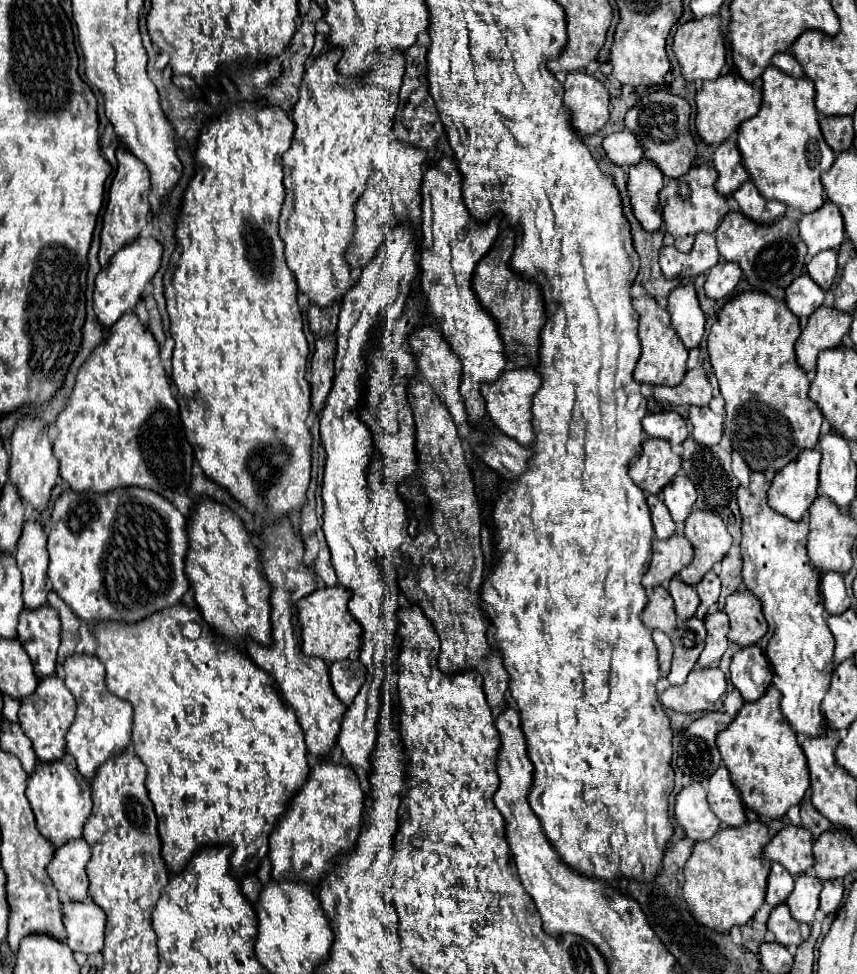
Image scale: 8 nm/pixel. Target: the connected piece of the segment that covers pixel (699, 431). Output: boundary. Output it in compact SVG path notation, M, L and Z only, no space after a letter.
M689 408L689 420L693 424L693 438L699 444L719 444L723 434L723 416L713 414L709 408Z

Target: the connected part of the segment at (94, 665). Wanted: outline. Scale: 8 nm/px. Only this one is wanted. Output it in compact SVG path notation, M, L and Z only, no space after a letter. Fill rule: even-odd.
M73 654L63 664L65 668L65 686L77 700L75 722L67 732L67 752L75 756L79 772L91 782L97 774L97 768L113 758L123 754L131 746L131 730L133 730L133 708L127 700L117 698L107 690L105 684L105 666L87 654Z

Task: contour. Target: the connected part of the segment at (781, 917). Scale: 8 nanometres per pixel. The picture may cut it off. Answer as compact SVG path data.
M779 904L771 910L767 928L775 934L775 942L779 942L781 946L799 946L803 944L803 936L809 936L809 930L801 930L801 924L791 918L785 904Z

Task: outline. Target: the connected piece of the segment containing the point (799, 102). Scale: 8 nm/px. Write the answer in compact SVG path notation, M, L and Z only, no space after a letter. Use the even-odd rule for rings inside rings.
M769 66L763 72L763 104L757 116L739 126L739 150L743 166L753 184L767 196L803 214L815 212L825 202L821 174L835 162L835 152L827 146L817 120L815 88L809 78L793 78Z

